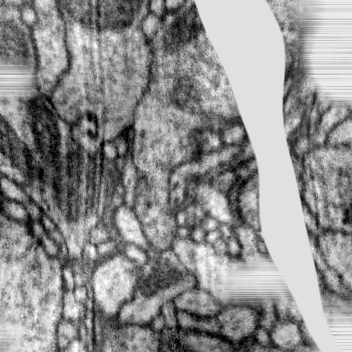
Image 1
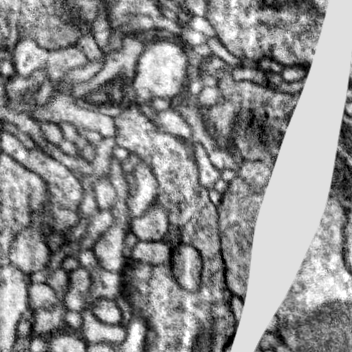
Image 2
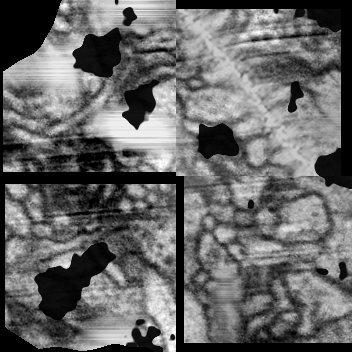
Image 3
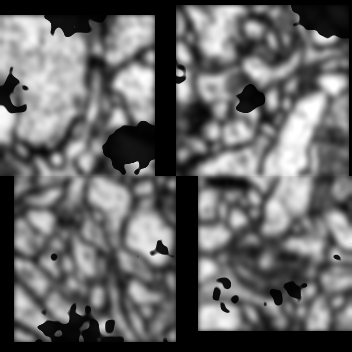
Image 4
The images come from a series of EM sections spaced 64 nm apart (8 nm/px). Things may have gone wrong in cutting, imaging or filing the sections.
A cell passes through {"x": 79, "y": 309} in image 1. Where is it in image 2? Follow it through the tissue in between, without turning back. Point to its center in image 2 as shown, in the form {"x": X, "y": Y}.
{"x": 202, "y": 25}

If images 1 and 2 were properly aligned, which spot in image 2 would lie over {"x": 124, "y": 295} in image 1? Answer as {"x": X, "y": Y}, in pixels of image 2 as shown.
{"x": 146, "y": 58}

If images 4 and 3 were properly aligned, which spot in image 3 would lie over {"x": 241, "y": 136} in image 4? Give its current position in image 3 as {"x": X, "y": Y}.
{"x": 206, "y": 254}

